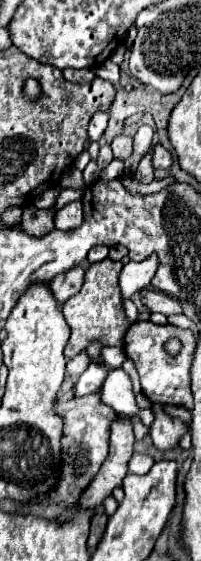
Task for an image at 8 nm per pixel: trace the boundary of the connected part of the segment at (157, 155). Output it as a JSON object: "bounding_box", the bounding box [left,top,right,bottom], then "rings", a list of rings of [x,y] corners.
{"bounding_box":[152,144,172,172],"rings":[[[156,144],[152,162],[154,162],[154,168],[162,168],[162,170],[170,172],[170,168],[172,168],[172,154],[168,150],[164,150],[160,144]]]}

